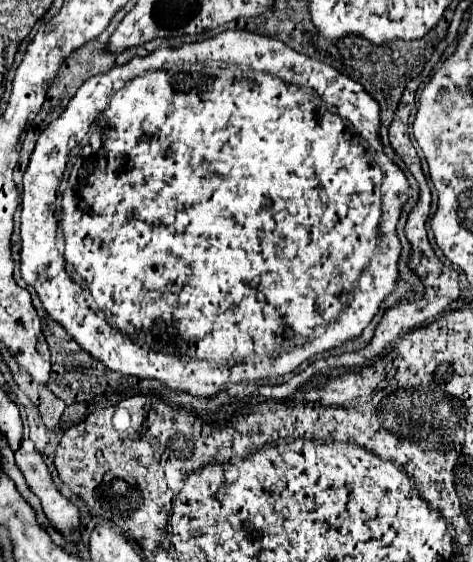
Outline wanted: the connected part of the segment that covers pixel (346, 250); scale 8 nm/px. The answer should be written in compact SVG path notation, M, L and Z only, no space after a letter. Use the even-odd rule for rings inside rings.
M242 29L224 31L212 39L192 43L192 45L180 45L178 49L170 49L164 45L148 57L136 57L124 67L116 67L104 75L94 75L70 99L64 113L56 121L52 121L50 127L40 135L36 149L30 157L30 165L24 173L22 249L20 249L22 279L36 289L42 305L46 307L46 313L52 319L56 319L78 341L78 345L84 351L92 353L94 359L100 359L112 371L120 371L124 375L134 375L140 379L156 379L174 391L190 393L190 395L198 395L198 397L214 397L220 389L234 385L234 383L242 383L242 381L258 383L260 379L267 377L288 375L298 365L302 365L306 359L310 359L312 355L322 353L330 347L342 345L342 343L358 337L362 333L362 329L378 313L378 307L384 301L384 297L396 289L396 277L398 277L396 261L400 257L400 241L396 237L396 223L400 217L400 209L402 209L404 201L408 199L406 197L408 181L406 181L404 173L400 171L400 167L382 153L382 145L378 141L378 125L380 125L380 107L364 91L364 87L360 83L338 73L334 67L330 67L322 61L310 59L310 57L286 47L278 39L268 39L268 37L254 35L254 33L248 33ZM100 111L104 111L100 119L106 119L108 129L104 125L102 135L92 133L90 141L82 147L80 159L76 161L76 165L68 177L68 187L66 187L64 199L62 199L64 215L60 216L58 189L64 179L70 151L72 151L72 147L76 147L84 141L88 127L92 127L92 123L96 121L96 115L100 115ZM380 169L384 171L384 187L382 187L384 215L382 215L382 197L380 197L380 181L382 181ZM378 223L380 223L380 247L376 247ZM250 355L260 355L260 357L256 357L256 367L254 365L250 367L250 363L244 361ZM200 359L210 361L220 367L204 367L200 363Z

